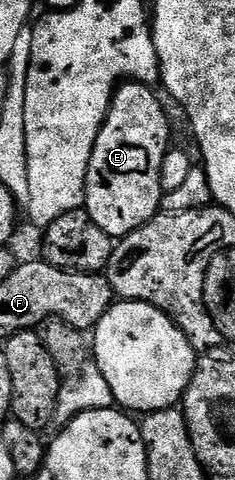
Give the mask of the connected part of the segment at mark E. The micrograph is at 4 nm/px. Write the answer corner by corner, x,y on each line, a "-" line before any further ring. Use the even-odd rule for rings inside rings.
122,84
117,87
109,103
109,111
95,140
95,148
89,153
89,171
85,181
85,204
83,209
99,224
99,228
109,231
115,240
125,237
130,230
137,230
141,223
148,222
159,210
159,175
167,153
165,146
165,110
157,103
157,98
149,94
145,84

